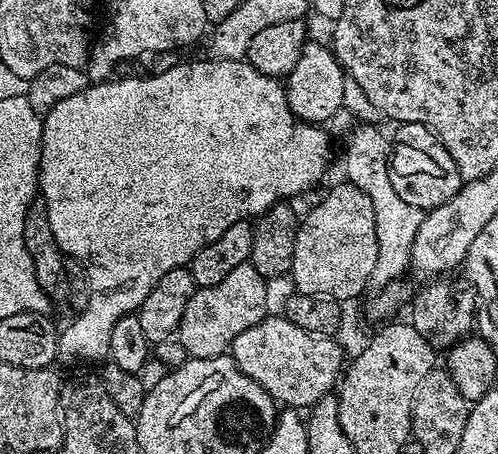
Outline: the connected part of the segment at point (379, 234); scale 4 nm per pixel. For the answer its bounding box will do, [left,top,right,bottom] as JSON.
[345,123,426,285]

